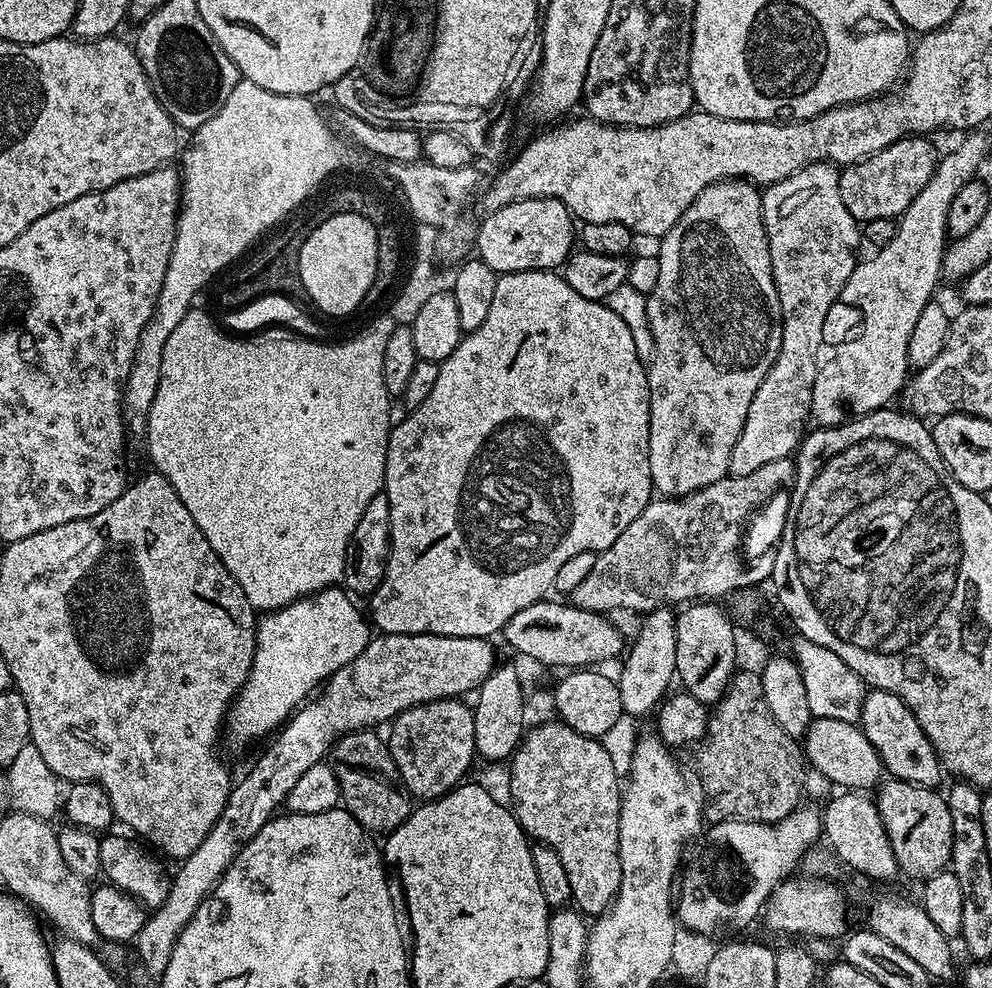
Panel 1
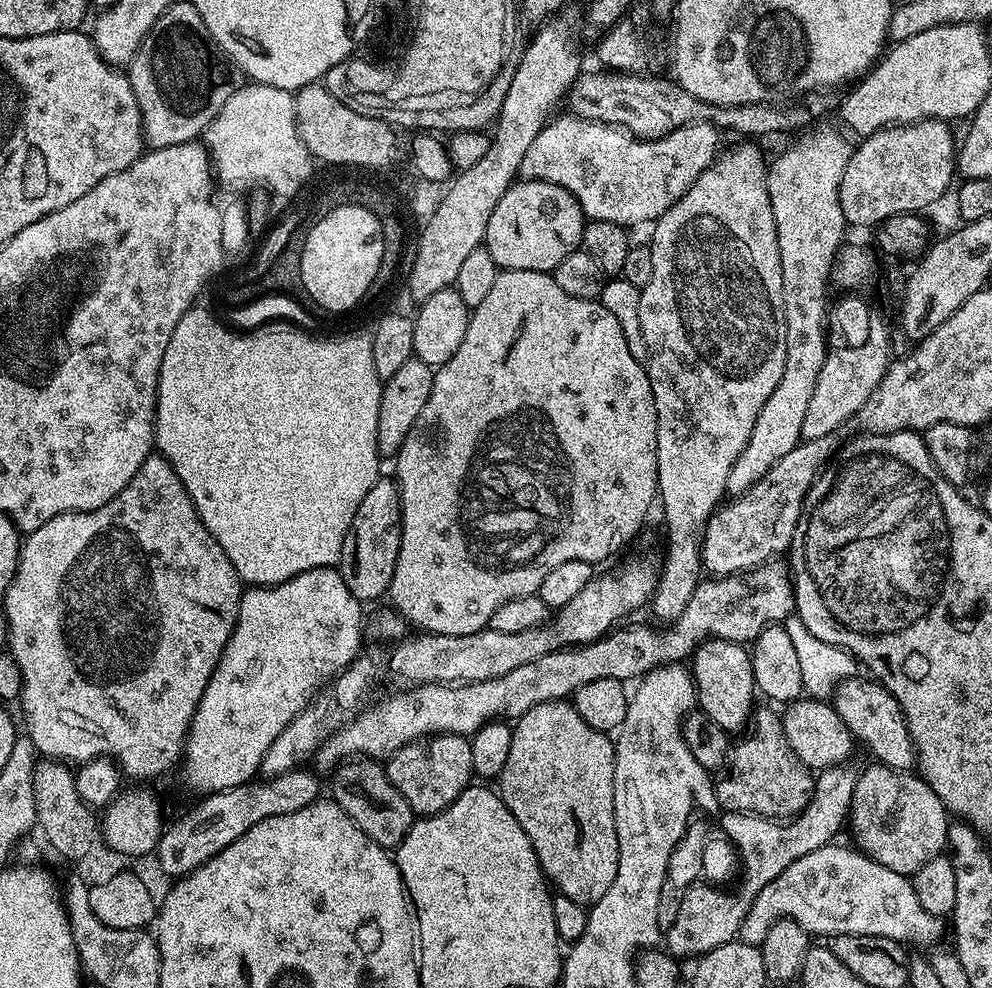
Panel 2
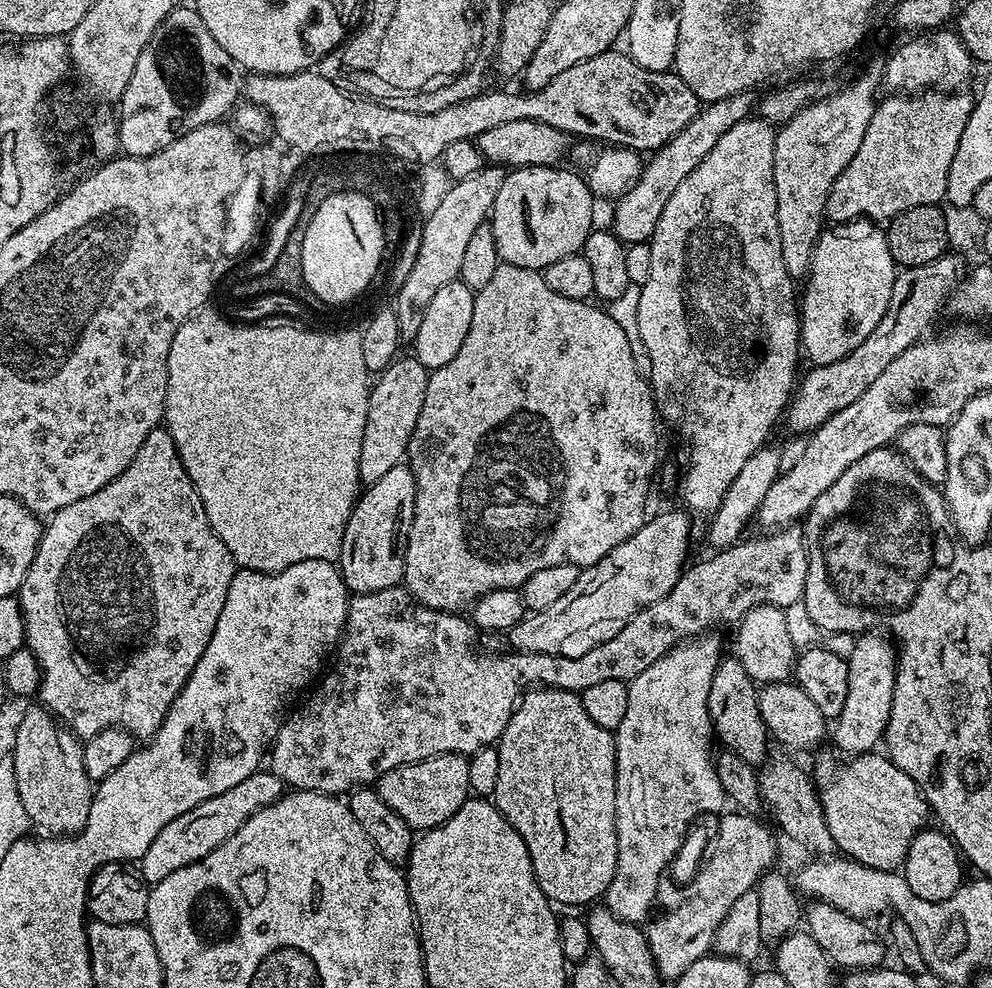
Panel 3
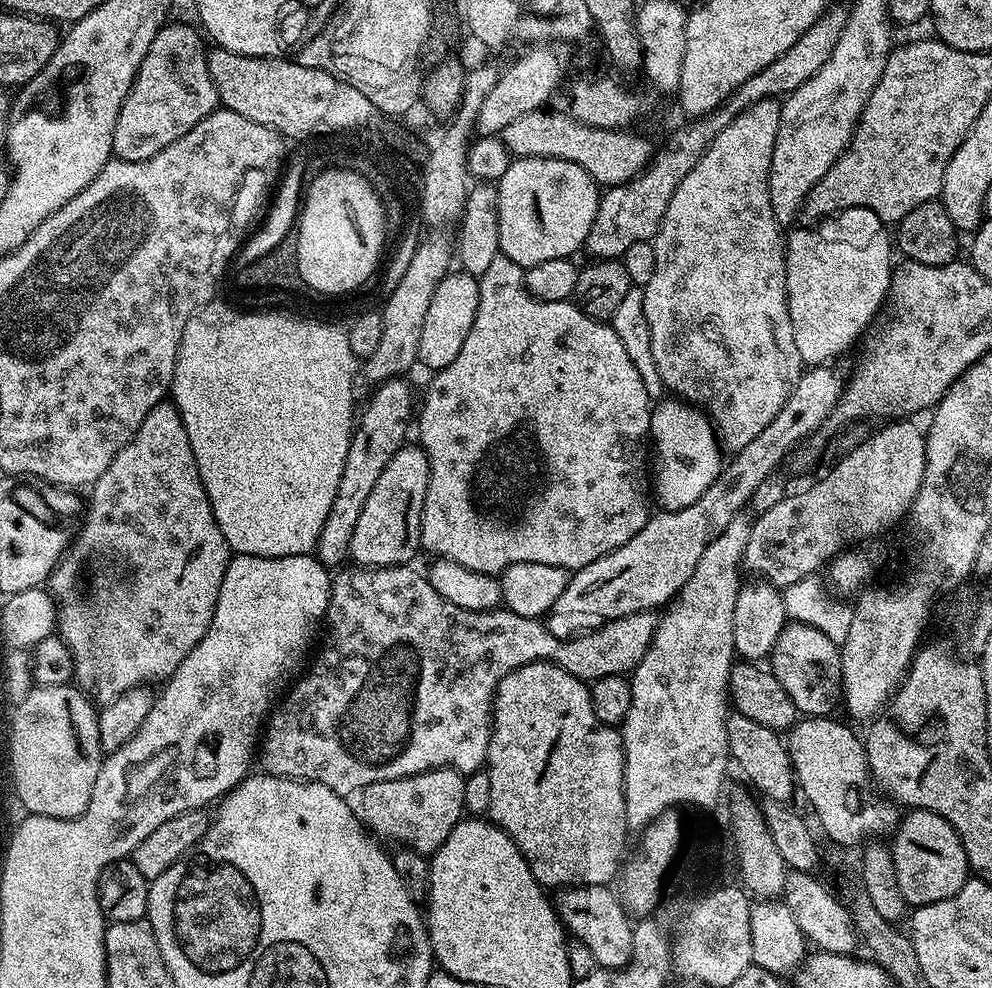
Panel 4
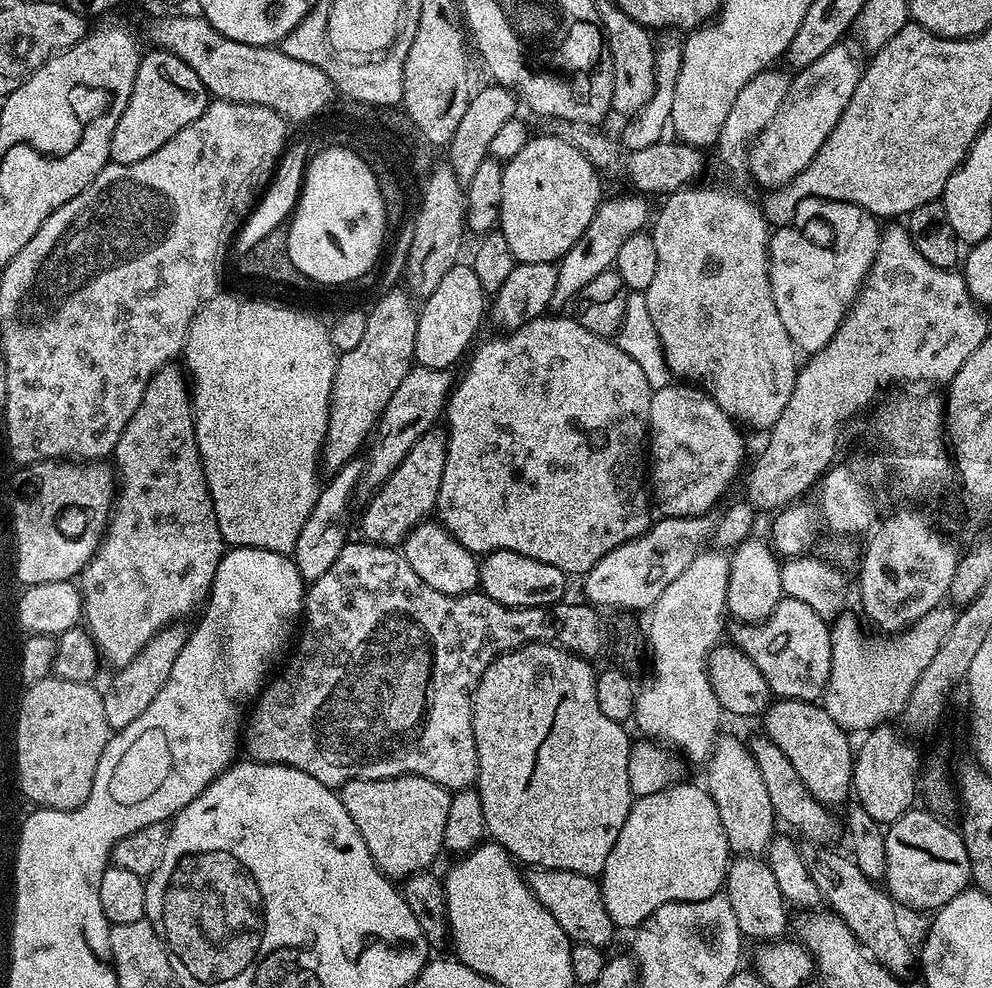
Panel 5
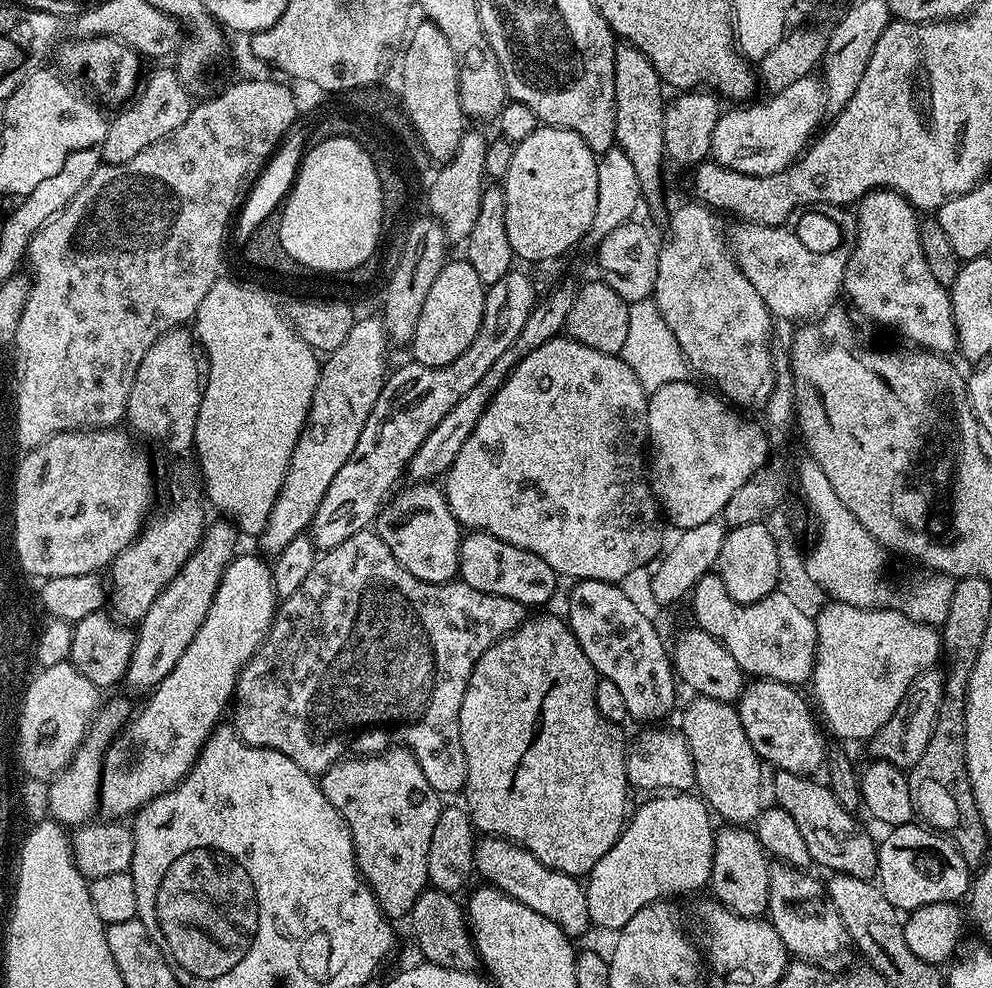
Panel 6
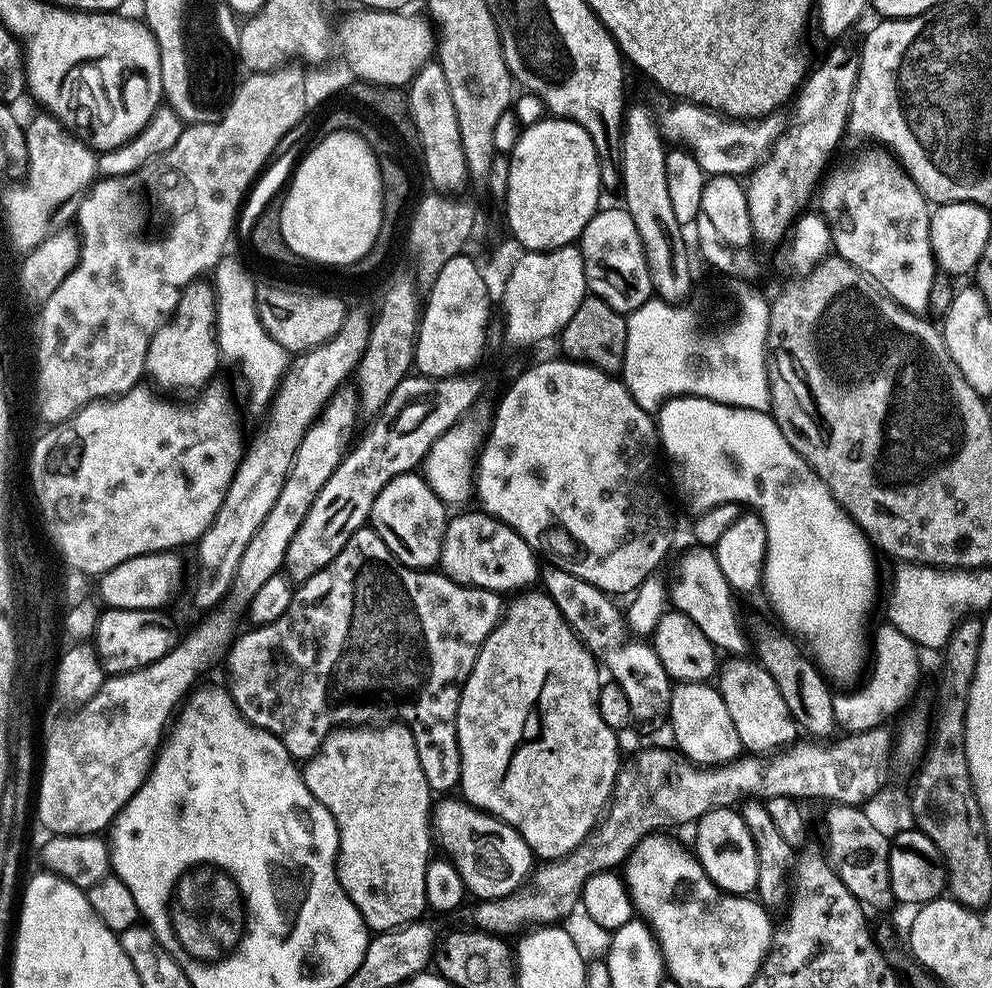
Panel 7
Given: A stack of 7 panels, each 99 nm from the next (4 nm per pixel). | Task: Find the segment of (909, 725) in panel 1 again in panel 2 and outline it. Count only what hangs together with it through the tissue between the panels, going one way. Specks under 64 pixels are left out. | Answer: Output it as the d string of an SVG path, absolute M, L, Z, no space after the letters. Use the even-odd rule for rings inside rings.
M859 675L849 676L836 685L836 691L830 697L830 703L836 713L846 722L857 741L860 740L873 752L875 759L888 768L908 770L915 765L916 748L906 726L906 718L898 706L898 702L884 685L875 679L860 680Z

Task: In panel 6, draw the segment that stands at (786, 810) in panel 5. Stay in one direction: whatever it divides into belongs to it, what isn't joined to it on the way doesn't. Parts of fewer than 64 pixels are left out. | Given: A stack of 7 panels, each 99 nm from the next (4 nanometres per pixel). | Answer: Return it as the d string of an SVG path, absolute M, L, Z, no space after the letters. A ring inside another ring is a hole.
M783 770L775 773L777 776L772 780L772 792L776 795L775 803L779 807L785 808L790 814L790 818L794 818L794 823L798 825L798 830L802 830L802 839L806 841L806 850L810 850L813 861L824 868L832 868L833 873L844 872L847 876L864 876L864 860L868 866L875 865L876 854L878 851L877 841L872 841L872 836L868 832L864 832L864 828L855 820L853 813L845 809L839 804L838 798L829 788L827 783L815 784L815 779L805 778L803 775L795 772L786 772Z

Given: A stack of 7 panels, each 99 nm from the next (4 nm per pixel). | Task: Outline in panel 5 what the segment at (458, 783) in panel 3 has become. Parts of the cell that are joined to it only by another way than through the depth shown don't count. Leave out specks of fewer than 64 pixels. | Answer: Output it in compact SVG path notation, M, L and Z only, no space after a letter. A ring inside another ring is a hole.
M391 776L385 780L351 780L339 789L340 801L346 806L358 834L366 842L374 862L393 881L400 882L433 867L436 855L441 855L446 834L446 817L450 815L450 798L452 792L438 786L421 776Z

